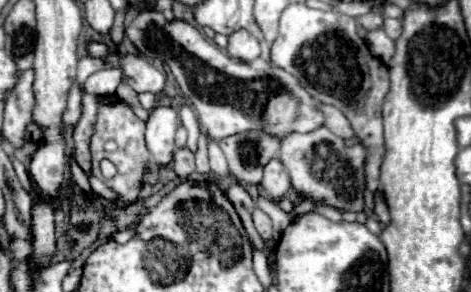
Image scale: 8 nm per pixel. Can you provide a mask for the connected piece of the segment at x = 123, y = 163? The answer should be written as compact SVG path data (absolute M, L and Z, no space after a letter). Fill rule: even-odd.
M101 98L99 104L99 114L97 114L97 126L95 126L95 134L91 138L91 152L93 152L93 176L99 176L109 188L113 188L117 194L121 194L121 198L117 200L119 206L131 204L139 198L141 190L143 190L143 172L145 166L149 164L151 156L149 150L145 148L145 122L141 118L137 118L131 110L131 106L127 106L125 102L117 100L117 98ZM107 158L117 166L117 174L115 178L107 180L103 178L101 170L99 170L99 162Z

